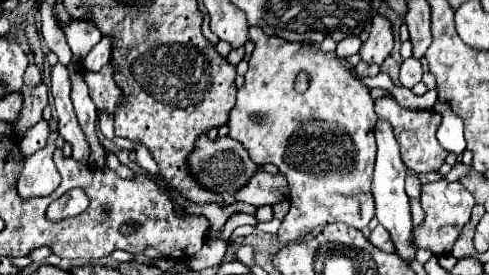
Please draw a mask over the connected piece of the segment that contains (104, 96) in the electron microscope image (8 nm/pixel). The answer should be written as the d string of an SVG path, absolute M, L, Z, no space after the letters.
M106 64L100 72L86 72L84 70L84 78L90 88L90 98L98 110L114 112L116 106L124 100L122 90L118 90L118 86L112 78L112 72L114 70L110 64Z

